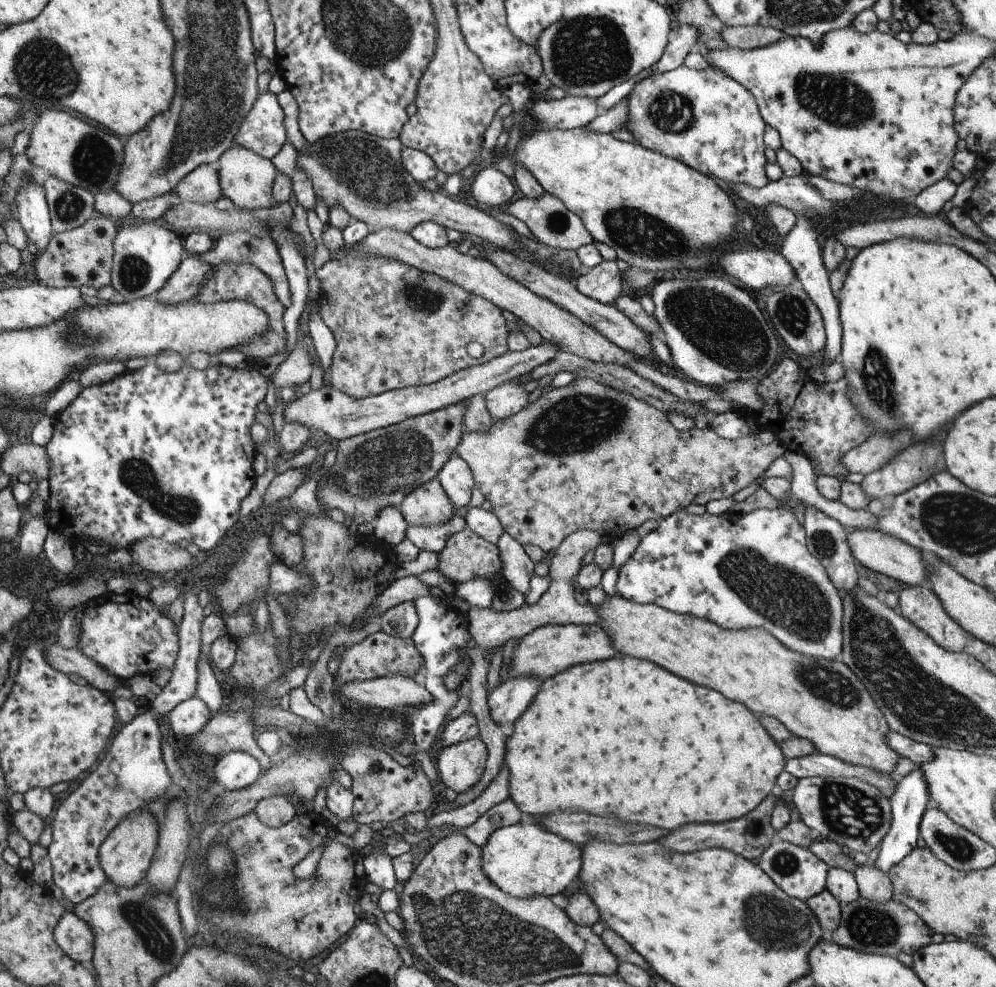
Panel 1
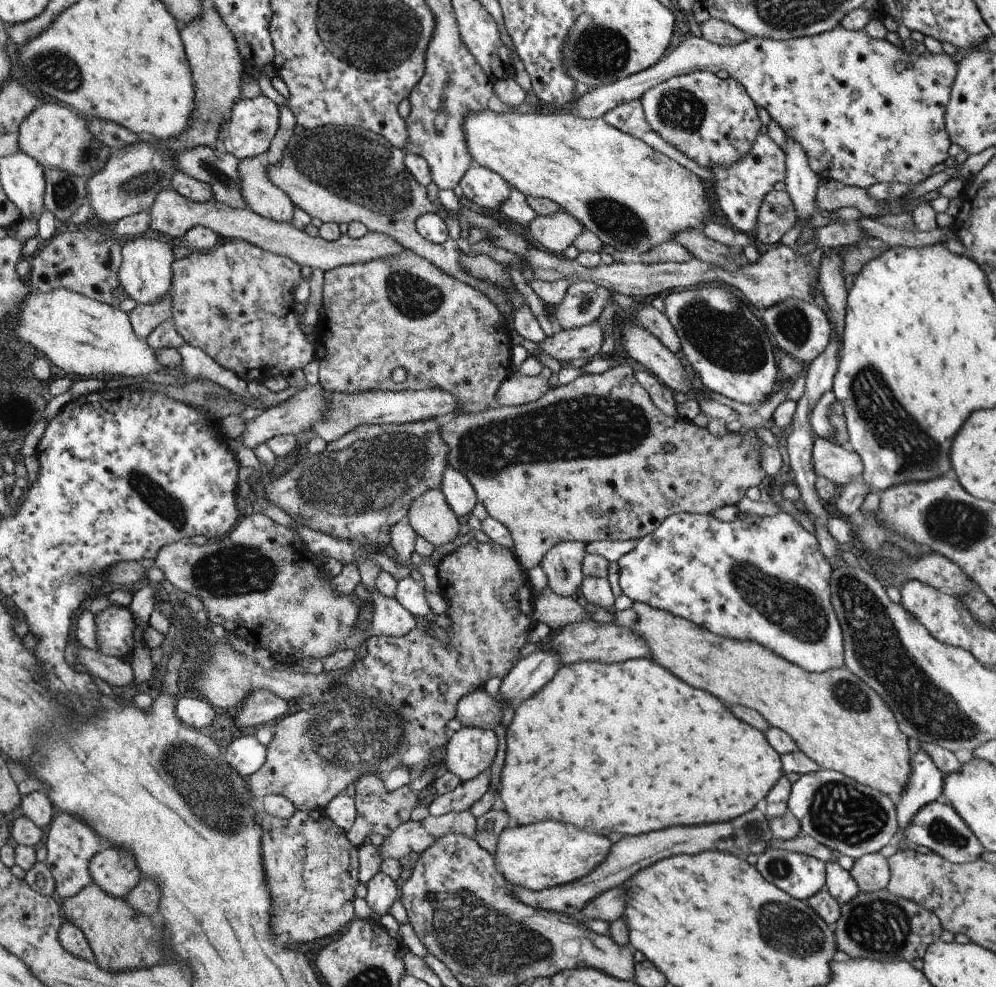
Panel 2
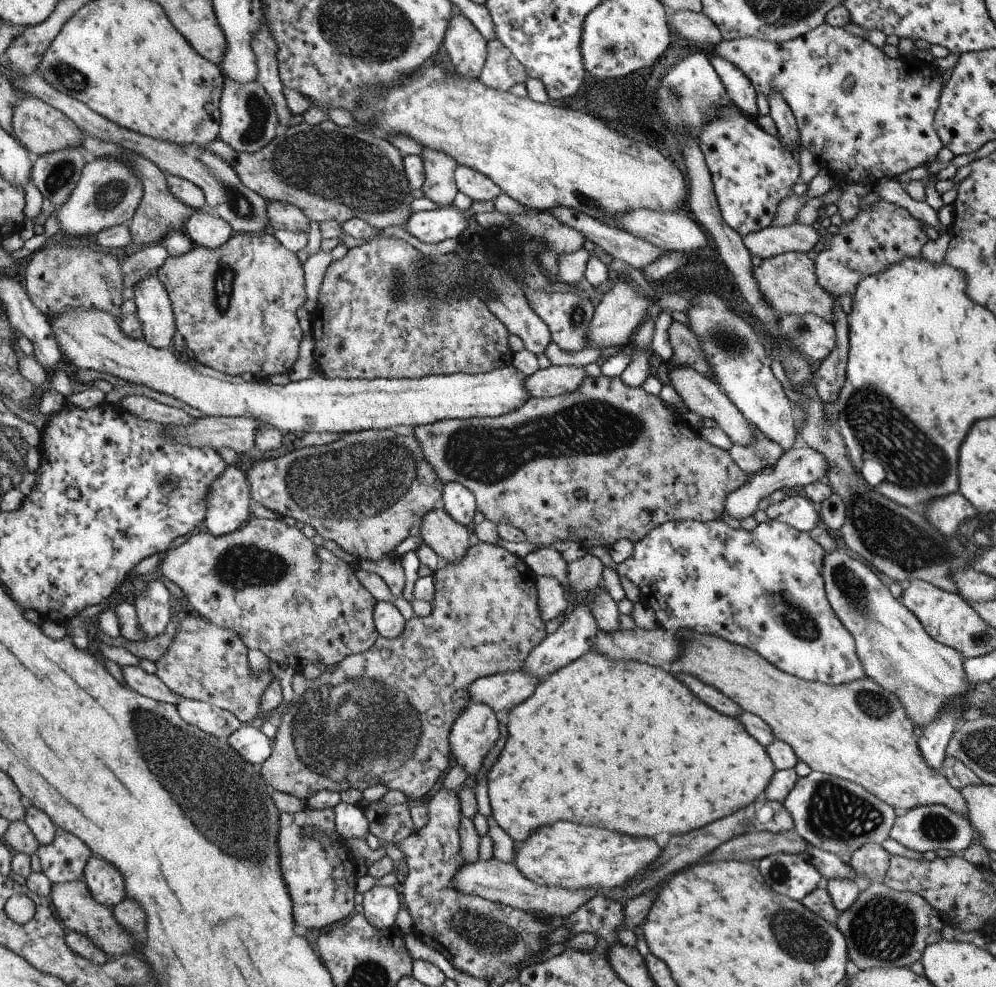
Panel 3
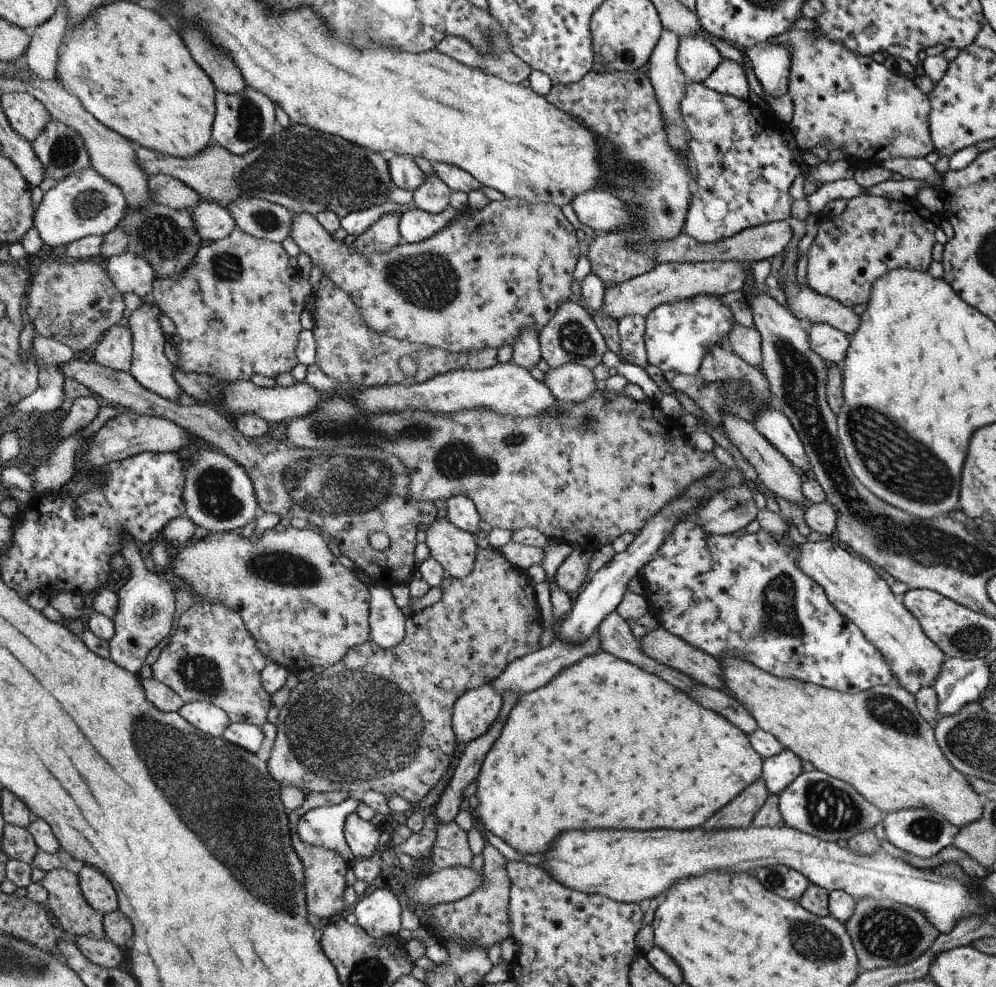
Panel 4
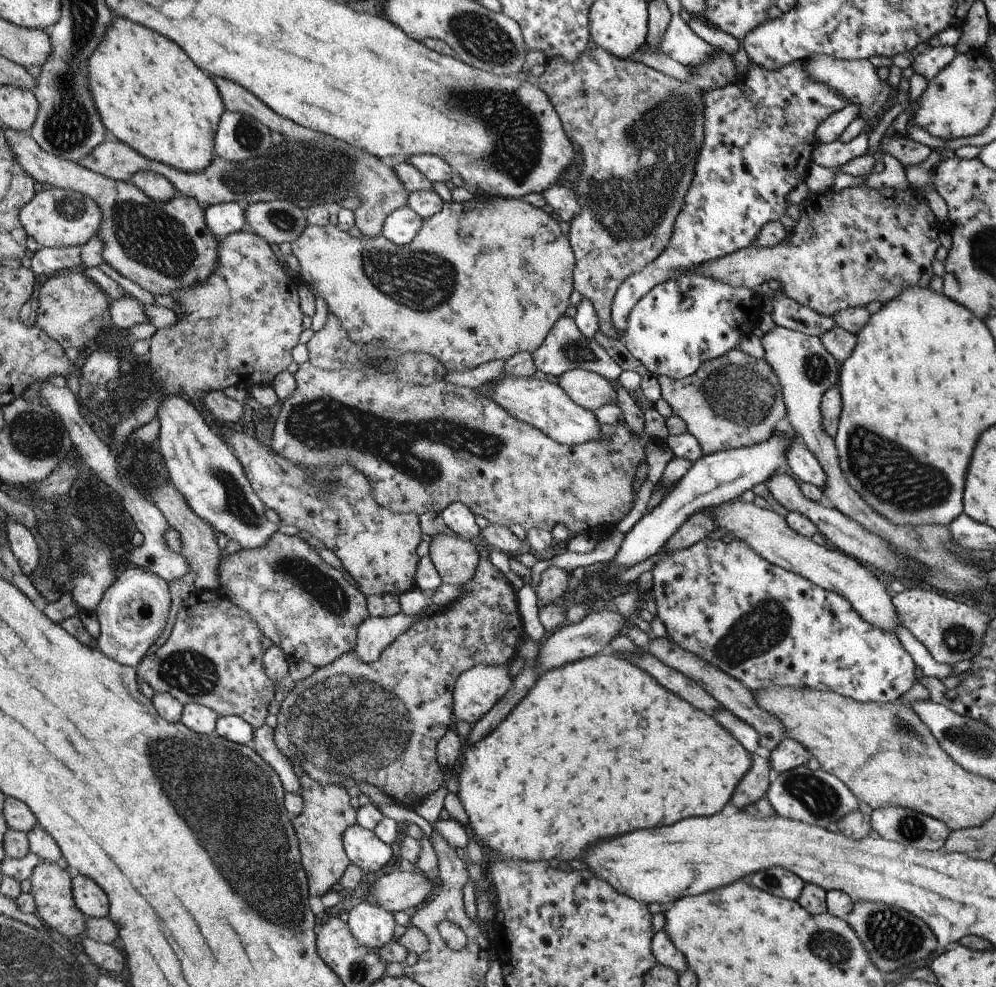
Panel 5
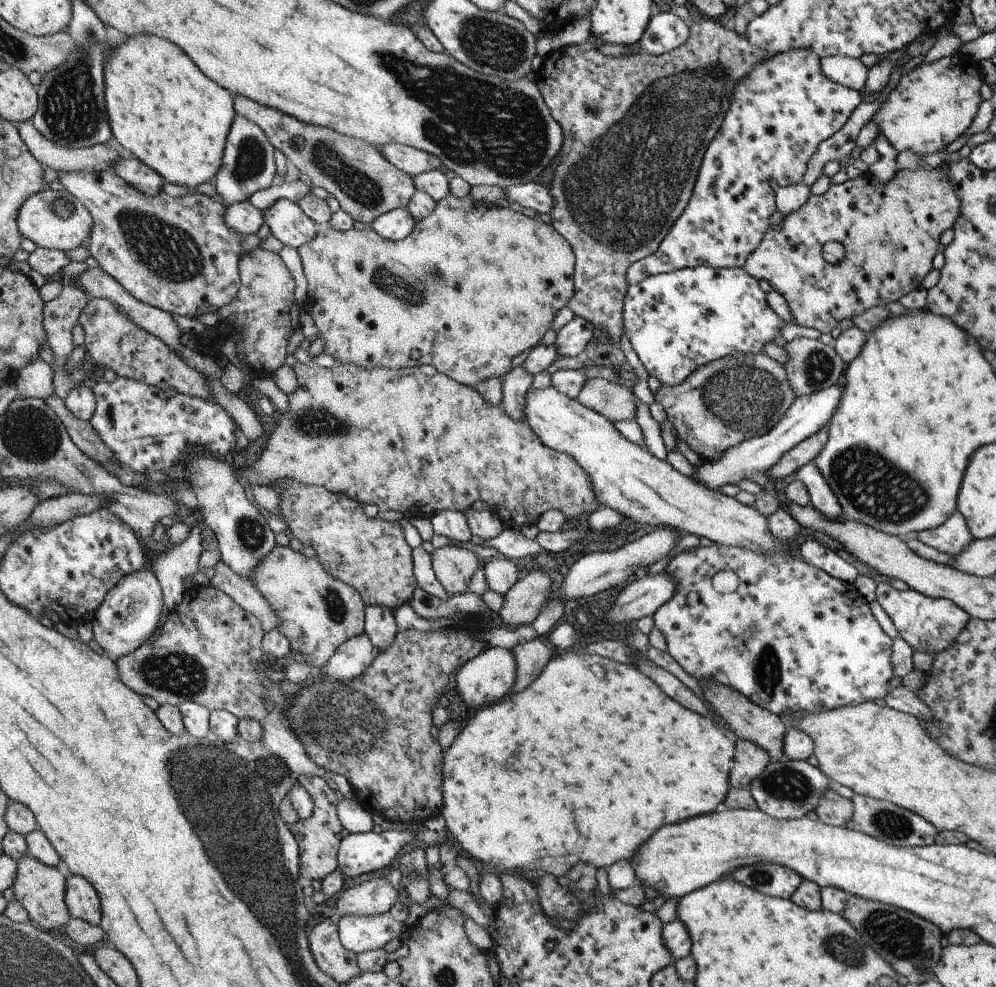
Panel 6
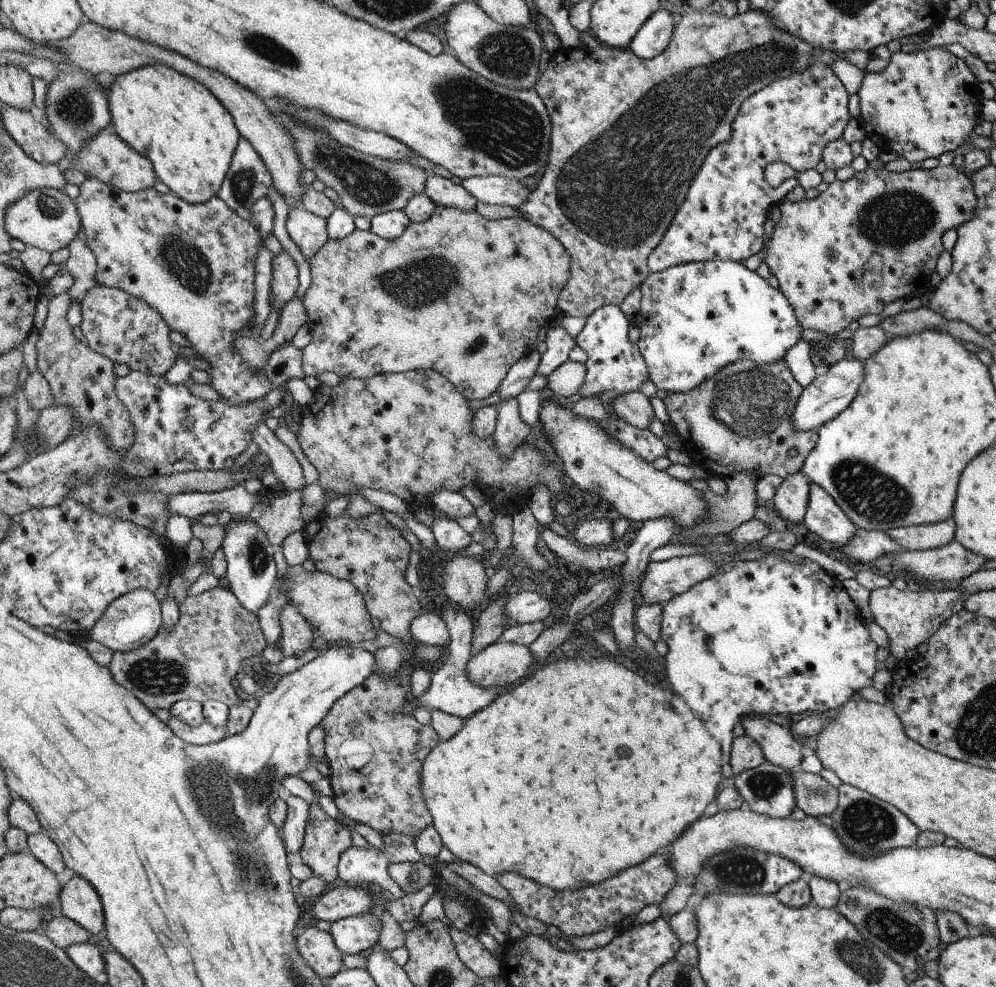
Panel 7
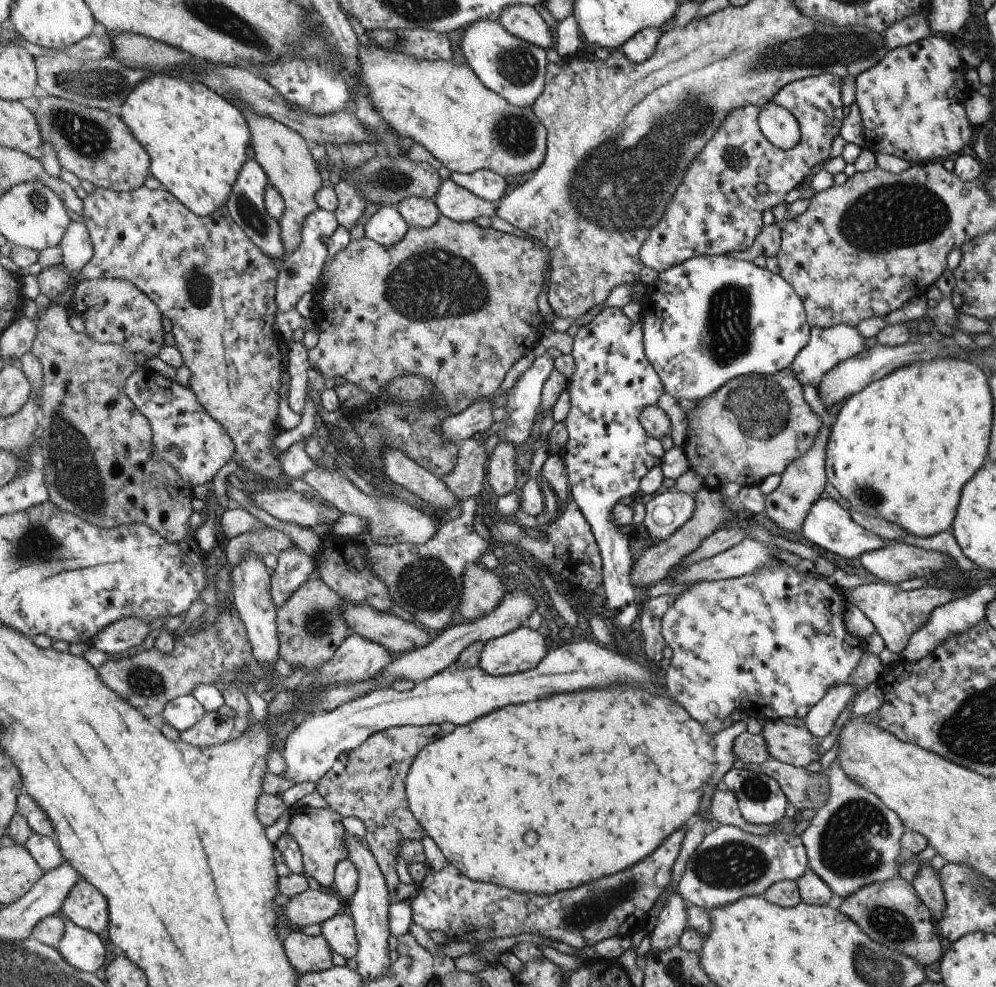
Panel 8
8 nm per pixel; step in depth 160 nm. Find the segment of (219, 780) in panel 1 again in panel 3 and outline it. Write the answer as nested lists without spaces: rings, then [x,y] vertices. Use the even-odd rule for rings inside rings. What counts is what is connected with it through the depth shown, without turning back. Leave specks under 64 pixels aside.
[[[243,724],[227,738],[227,743],[241,755],[246,762],[252,765],[261,765],[270,754],[272,754],[272,740],[263,734],[258,724]]]

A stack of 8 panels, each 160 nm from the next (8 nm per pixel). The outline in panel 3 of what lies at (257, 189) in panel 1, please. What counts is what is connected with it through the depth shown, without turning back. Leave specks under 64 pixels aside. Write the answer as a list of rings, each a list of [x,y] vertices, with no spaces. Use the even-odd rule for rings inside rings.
[[[267,201],[271,230],[307,231],[310,221],[296,205],[286,201]]]

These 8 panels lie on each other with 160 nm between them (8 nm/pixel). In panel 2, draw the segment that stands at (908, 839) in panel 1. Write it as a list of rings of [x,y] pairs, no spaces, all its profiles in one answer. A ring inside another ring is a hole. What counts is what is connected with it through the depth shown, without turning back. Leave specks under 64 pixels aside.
[[[918,751],[911,759],[907,783],[898,796],[898,803],[895,804],[899,826],[896,842],[904,838],[902,833],[912,824],[916,813],[940,796],[944,777],[934,761],[923,751]]]

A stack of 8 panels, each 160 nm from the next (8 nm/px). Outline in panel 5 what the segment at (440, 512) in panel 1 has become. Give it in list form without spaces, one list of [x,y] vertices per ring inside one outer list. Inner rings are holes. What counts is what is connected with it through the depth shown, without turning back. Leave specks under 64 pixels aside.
[[[445,535],[432,536],[429,546],[429,557],[432,559],[443,583],[460,587],[474,577],[474,570],[478,568],[478,550],[470,541]]]

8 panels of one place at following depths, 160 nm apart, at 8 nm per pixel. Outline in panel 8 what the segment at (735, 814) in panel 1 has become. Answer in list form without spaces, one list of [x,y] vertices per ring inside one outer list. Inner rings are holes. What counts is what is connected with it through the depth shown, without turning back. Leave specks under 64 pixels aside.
[[[616,683],[606,688],[556,693],[534,702],[503,706],[467,725],[455,725],[450,734],[444,733],[442,738],[431,742],[428,750],[420,754],[420,762],[411,766],[412,778],[408,778],[407,798],[412,798],[412,814],[424,822],[423,829],[436,842],[447,862],[468,878],[508,887],[519,893],[560,893],[630,869],[654,853],[672,833],[692,822],[692,816],[700,808],[702,796],[706,794],[708,780],[716,772],[716,746],[710,732],[704,730],[704,725],[700,730],[700,723],[668,693]],[[528,832],[536,834],[534,844],[524,842]]]

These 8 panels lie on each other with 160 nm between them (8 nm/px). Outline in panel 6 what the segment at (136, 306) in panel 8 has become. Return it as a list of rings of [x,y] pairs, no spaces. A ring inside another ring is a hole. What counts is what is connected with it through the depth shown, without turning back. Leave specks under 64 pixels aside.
[[[106,298],[90,300],[83,314],[80,314],[79,324],[85,332],[83,344],[85,351],[95,363],[106,369],[112,369],[118,377],[146,382],[164,391],[174,388],[177,393],[213,401],[210,388],[200,373],[185,364],[160,338],[136,326],[110,300]]]

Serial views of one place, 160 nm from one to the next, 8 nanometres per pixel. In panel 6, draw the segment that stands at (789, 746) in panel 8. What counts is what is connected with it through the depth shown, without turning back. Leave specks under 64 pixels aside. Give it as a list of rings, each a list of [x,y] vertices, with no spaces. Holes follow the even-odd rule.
[[[700,682],[700,687],[704,691],[705,700],[714,708],[716,714],[726,722],[726,725],[732,732],[738,736],[738,739],[748,740],[763,748],[772,761],[784,760],[784,746],[786,745],[786,735],[788,727],[786,721],[764,707],[756,706],[754,702],[750,702],[744,694],[736,692],[730,686],[722,686],[718,682]]]

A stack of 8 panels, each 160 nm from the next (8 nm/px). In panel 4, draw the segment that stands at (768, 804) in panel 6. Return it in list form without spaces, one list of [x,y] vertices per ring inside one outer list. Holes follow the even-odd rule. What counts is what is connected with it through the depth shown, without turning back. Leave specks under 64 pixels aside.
[[[817,769],[802,772],[778,794],[778,800],[785,825],[827,842],[848,841],[856,834],[873,830],[884,818],[883,812],[860,796],[852,786]]]

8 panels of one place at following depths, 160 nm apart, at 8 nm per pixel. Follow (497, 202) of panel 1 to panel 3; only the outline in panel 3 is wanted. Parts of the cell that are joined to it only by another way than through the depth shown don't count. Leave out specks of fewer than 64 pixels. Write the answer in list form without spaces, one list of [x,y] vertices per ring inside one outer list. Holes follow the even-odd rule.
[[[464,165],[458,166],[455,178],[459,191],[473,201],[494,201],[501,193],[500,187],[489,176]]]

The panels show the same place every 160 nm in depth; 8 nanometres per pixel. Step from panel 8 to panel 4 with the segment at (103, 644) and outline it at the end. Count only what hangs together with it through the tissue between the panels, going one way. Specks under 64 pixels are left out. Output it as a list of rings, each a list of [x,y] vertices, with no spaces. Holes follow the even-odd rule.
[[[134,564],[130,579],[118,592],[118,612],[112,618],[115,634],[108,641],[110,659],[131,674],[138,674],[146,662],[148,652],[158,646],[172,630],[174,620],[174,592],[168,582],[164,582],[158,574],[150,572],[144,564]]]

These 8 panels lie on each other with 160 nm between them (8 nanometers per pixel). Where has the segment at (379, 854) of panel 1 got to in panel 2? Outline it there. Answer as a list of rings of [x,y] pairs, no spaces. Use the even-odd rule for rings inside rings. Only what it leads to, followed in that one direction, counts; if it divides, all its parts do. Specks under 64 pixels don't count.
[[[378,871],[368,882],[366,902],[381,916],[389,912],[392,903],[398,899],[400,888],[391,876]]]

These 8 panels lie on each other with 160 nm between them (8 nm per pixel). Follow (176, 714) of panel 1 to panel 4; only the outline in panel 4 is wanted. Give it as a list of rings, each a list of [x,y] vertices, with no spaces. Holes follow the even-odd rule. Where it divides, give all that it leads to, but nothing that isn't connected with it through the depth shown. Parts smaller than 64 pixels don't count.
[[[197,701],[186,703],[178,710],[181,718],[213,737],[222,737],[231,718],[212,702]]]

